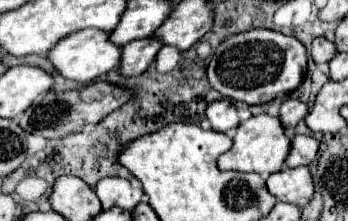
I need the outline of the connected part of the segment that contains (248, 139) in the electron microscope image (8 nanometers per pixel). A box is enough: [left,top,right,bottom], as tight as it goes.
[217,113,291,177]

